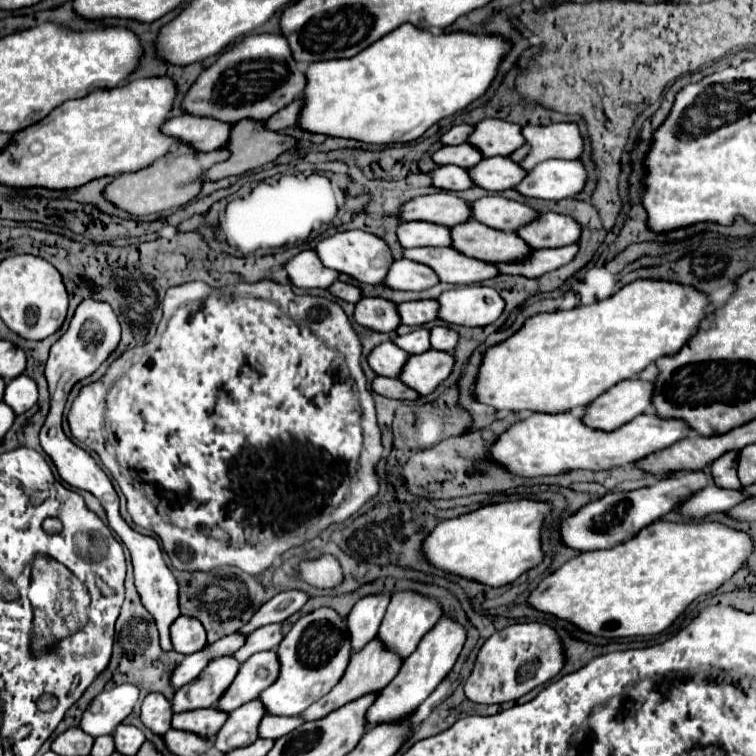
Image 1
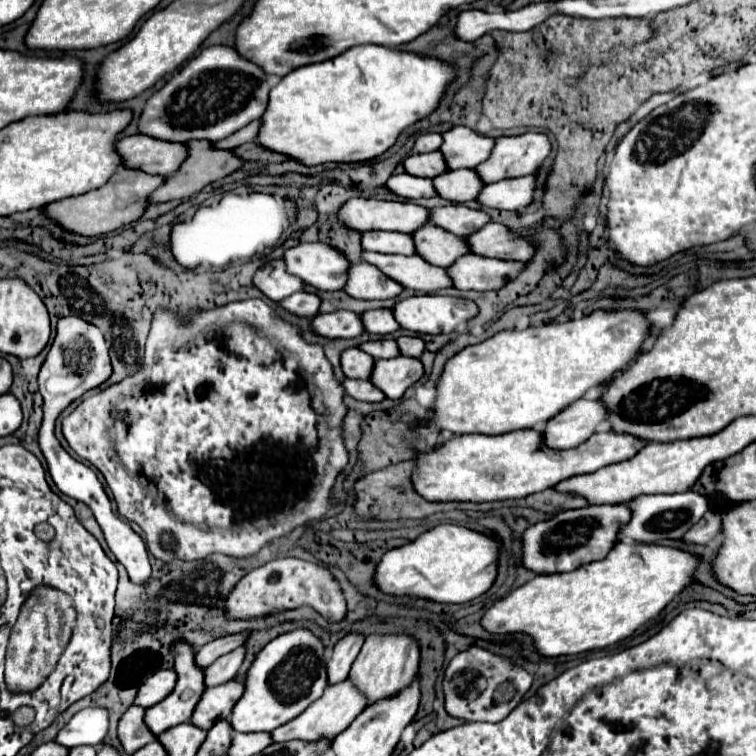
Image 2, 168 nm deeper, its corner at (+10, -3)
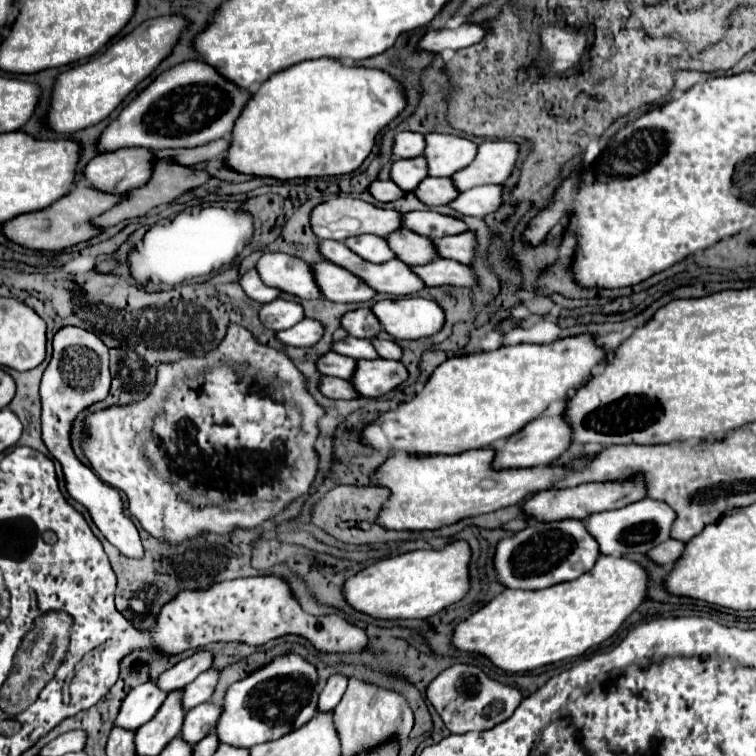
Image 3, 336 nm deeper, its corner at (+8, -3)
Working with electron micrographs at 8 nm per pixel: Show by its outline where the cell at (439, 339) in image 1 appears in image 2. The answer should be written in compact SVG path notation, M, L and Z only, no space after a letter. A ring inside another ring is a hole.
M402 336L396 340L398 342L398 350L402 356L410 356L410 358L420 358L420 354L424 352L424 342L420 338L412 338L412 336Z

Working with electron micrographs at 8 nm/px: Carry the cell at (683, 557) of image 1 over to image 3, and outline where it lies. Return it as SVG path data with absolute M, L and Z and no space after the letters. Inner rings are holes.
M600 556L594 568L576 580L560 582L542 590L504 590L484 608L462 620L454 630L454 646L462 652L478 652L502 670L528 672L566 658L582 656L588 648L608 640L628 616L648 600L650 574L634 560L622 556Z

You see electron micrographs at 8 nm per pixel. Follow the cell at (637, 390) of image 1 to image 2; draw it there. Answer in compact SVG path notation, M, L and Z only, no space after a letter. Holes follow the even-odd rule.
M580 398L544 424L542 438L546 446L554 446L554 450L568 450L586 442L604 418L606 408L600 400Z

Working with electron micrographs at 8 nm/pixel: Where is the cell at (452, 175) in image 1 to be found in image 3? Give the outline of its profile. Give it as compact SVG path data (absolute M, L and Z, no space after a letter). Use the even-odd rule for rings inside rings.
M376 180L370 184L370 192L378 202L392 202L394 198L400 200L404 198L404 190L400 190L400 186L392 180ZM382 198L392 198L392 200L382 200Z

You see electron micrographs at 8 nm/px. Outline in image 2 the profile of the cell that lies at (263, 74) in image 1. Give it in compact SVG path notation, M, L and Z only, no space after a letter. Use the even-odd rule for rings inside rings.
M210 46L188 60L180 72L146 100L138 118L138 132L164 142L218 142L258 120L266 110L268 94L268 76L258 66L238 58L238 52L230 46Z

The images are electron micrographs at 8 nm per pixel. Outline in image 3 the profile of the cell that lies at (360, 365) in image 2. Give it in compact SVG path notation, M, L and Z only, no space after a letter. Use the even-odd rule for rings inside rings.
M328 352L320 358L318 370L326 376L336 376L342 380L350 380L352 374L356 372L356 360L350 356L342 356L336 352Z

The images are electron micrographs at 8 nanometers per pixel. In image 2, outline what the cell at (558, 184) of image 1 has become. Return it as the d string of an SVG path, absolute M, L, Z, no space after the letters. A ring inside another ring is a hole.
M522 176L522 178L508 178L502 182L486 184L484 190L478 194L478 202L488 208L496 210L522 210L532 202L536 188L534 176Z

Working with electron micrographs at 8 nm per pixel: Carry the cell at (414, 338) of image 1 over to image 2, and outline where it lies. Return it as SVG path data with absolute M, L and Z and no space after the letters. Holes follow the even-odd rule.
M368 340L358 344L358 348L370 354L372 358L396 358L400 354L394 340Z

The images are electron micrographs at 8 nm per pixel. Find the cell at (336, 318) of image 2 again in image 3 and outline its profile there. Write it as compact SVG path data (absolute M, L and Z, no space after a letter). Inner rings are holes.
M304 318L296 326L278 332L278 340L290 346L314 346L324 336L324 324L312 318Z

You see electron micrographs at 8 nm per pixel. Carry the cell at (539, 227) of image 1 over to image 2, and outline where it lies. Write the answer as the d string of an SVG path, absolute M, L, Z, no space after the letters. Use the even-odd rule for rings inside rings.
M488 222L474 234L466 236L464 242L468 244L470 252L484 258L526 262L534 254L534 248L528 240L512 236L512 232L498 222Z

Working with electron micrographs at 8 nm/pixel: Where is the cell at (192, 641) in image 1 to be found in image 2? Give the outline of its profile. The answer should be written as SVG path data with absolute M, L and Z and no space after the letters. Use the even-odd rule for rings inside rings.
M178 642L174 650L174 658L176 658L176 664L174 664L174 670L176 670L176 676L178 676L178 682L174 686L174 690L156 706L148 708L146 714L144 714L144 722L148 726L150 732L154 732L154 736L160 736L162 732L166 732L168 728L172 726L178 726L178 724L184 724L184 722L190 722L190 716L204 692L204 670L198 668L194 664L194 648L192 646L186 646L186 642Z

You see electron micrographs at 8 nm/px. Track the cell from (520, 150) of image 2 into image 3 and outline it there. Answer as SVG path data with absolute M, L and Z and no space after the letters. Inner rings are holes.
M486 140L478 146L478 154L470 166L458 170L452 178L460 192L482 184L502 184L514 172L520 146L510 140Z

